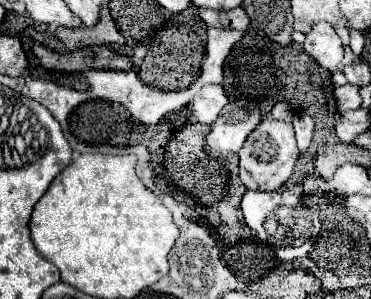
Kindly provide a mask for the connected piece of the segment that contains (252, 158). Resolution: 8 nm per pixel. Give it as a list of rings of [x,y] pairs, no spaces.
[[[264,119],[246,139],[244,147],[238,151],[240,157],[240,181],[246,189],[258,189],[258,191],[278,191],[286,179],[290,179],[296,159],[300,151],[296,147],[294,129],[290,121],[276,121],[276,119]]]

